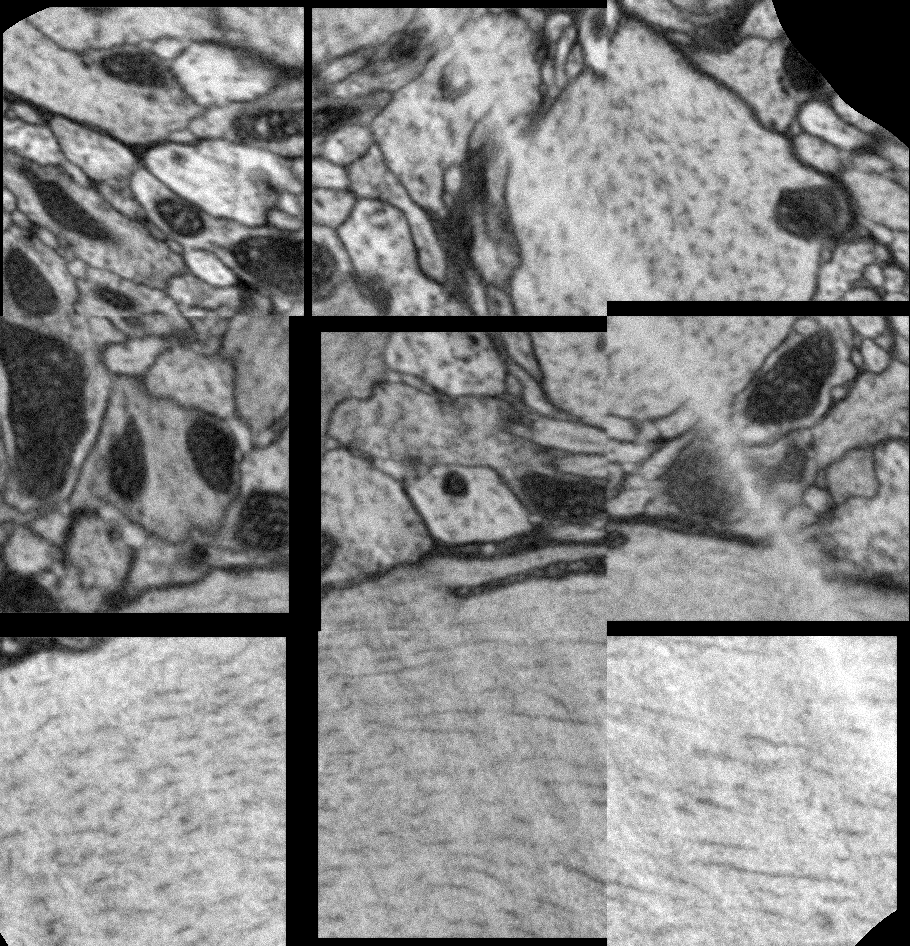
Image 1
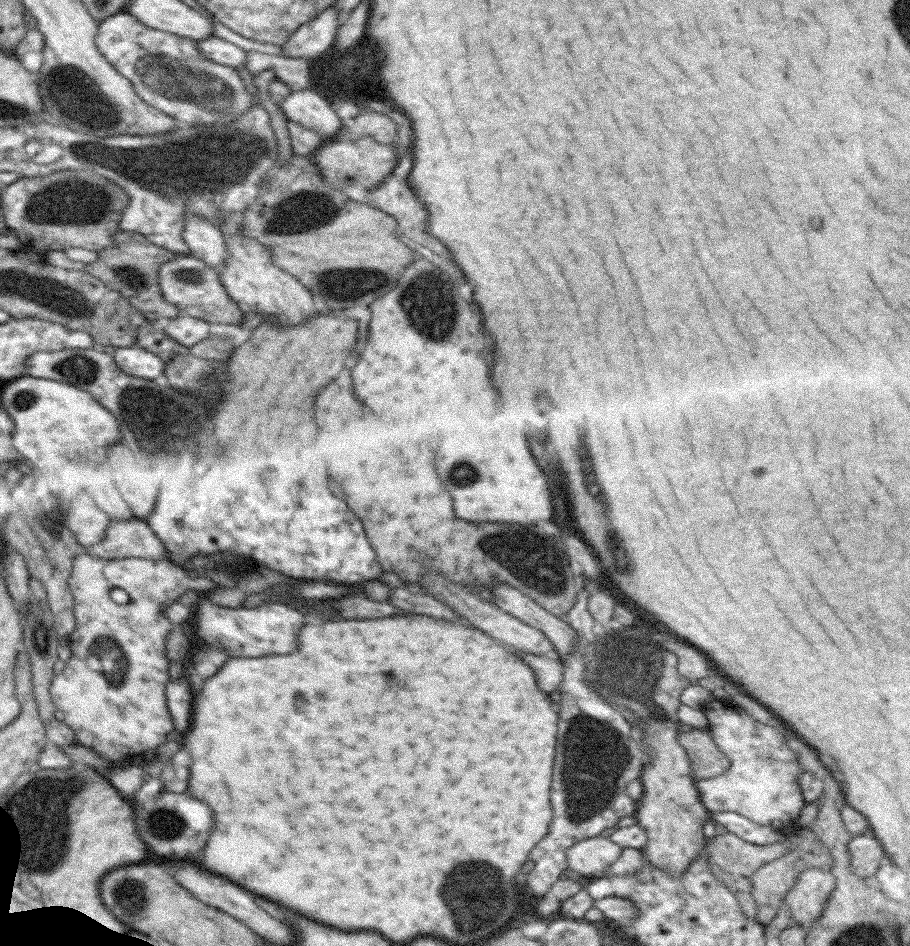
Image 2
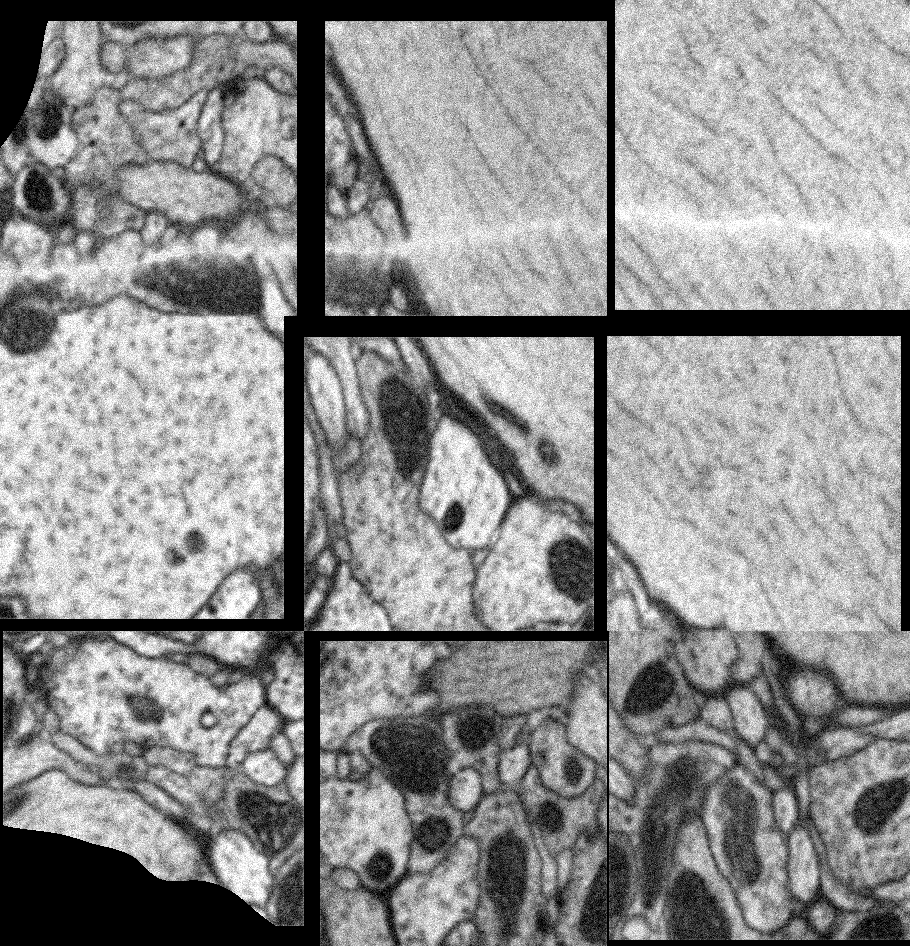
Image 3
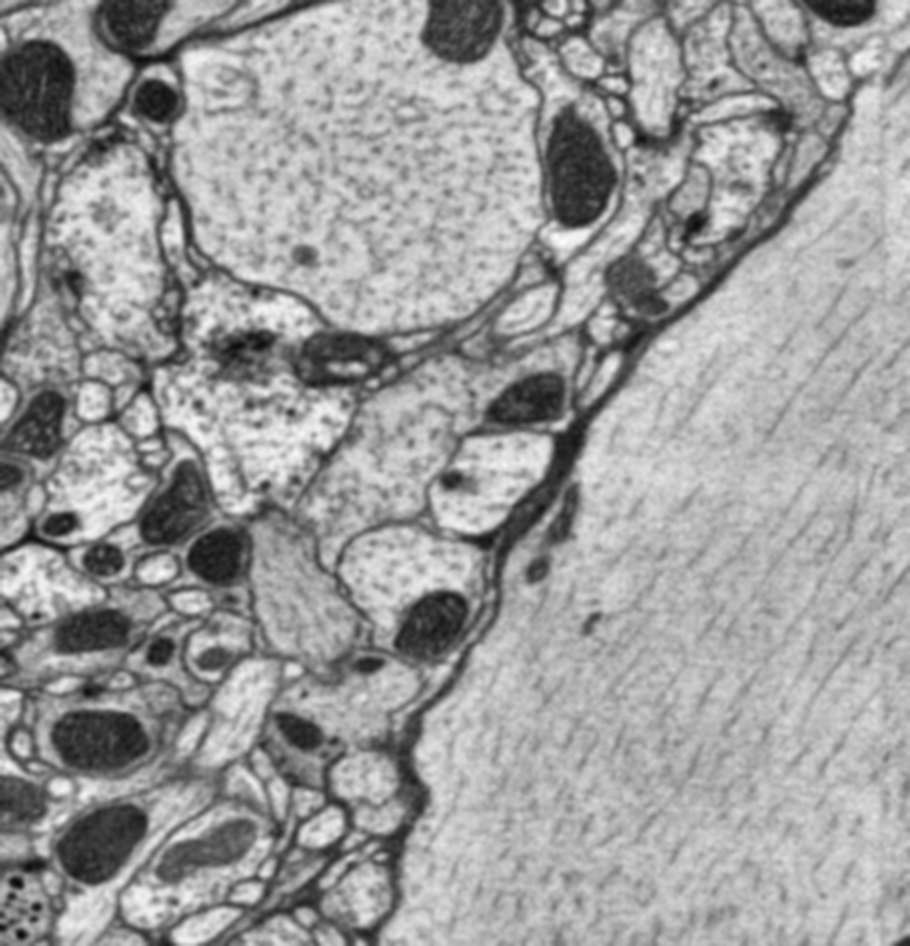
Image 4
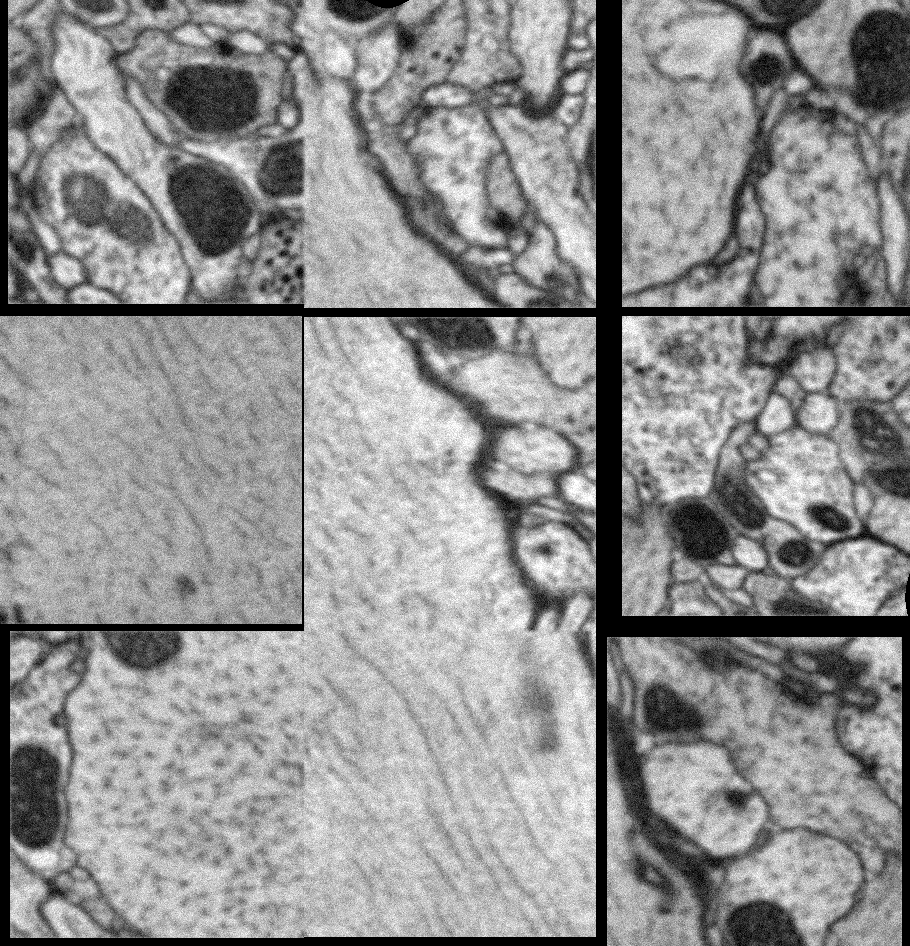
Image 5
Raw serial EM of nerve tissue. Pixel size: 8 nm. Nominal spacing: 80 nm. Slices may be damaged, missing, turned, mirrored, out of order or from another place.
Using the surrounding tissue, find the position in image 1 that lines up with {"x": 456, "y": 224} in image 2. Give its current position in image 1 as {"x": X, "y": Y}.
{"x": 221, "y": 589}

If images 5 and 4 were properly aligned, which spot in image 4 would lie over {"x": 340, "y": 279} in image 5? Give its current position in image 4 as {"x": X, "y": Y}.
{"x": 843, "y": 277}

